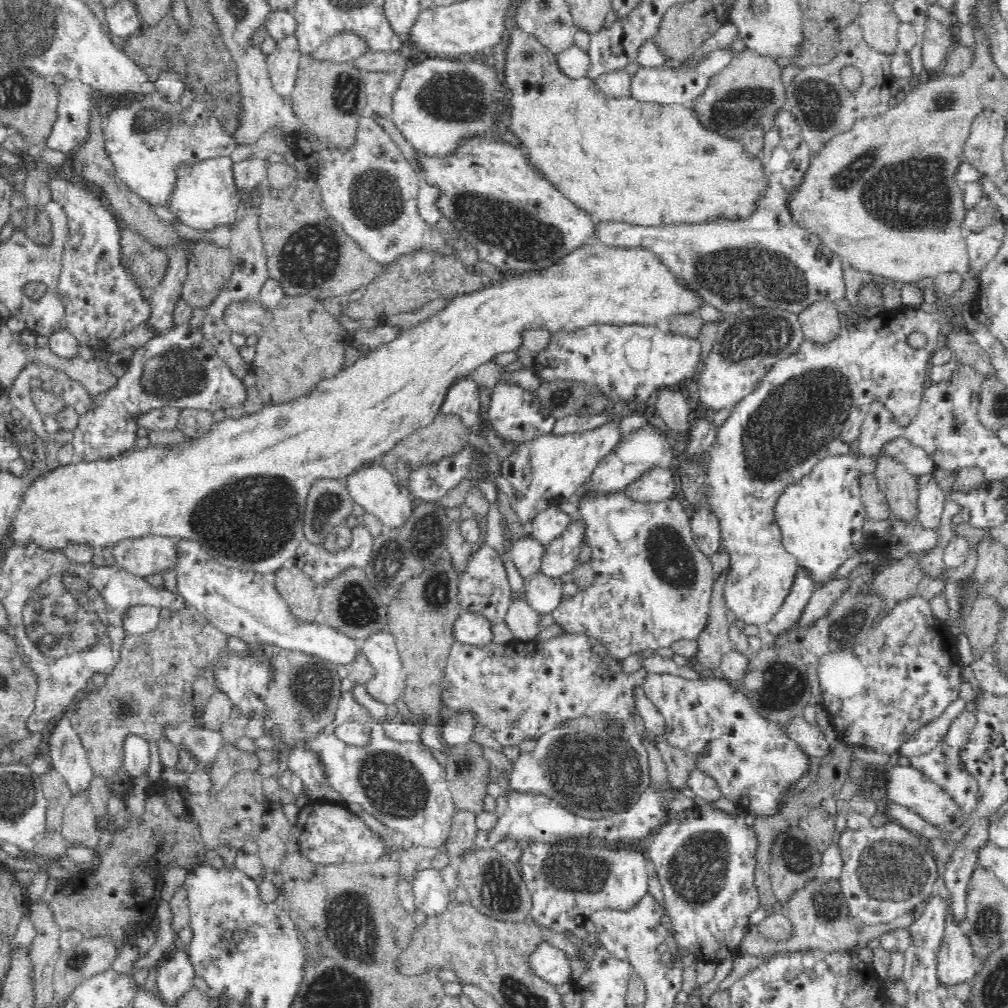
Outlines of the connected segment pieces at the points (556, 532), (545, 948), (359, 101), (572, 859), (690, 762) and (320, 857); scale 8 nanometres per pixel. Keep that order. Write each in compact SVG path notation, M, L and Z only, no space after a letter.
M558 506L545 508L539 512L529 525L530 536L543 545L560 538L571 524L571 518Z
M543 942L542 947L532 952L532 967L536 975L553 985L566 984L570 978L570 960L567 953Z
M310 53L302 54L299 65L296 86L289 103L302 129L328 147L350 151L356 144L360 119L369 113L365 82L360 70L352 63L336 65L318 62L311 58Z
M576 840L558 842L554 845L530 844L530 848L522 849L517 865L532 895L530 918L554 932L572 931L582 925L586 918L590 918L594 912L600 910L630 912L649 892L646 858L633 848L606 849L598 845L590 845L590 842Z
M661 739L658 746L666 764L667 779L677 791L687 788L686 783L691 772L697 768L696 756L680 748L672 748L666 739Z
M311 801L300 809L295 826L300 832L297 841L298 851L314 863L366 863L370 865L384 857L383 836L375 833L362 818L349 811L343 803L316 804Z

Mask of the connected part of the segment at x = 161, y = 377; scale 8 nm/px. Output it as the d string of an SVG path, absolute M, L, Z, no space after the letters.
M189 323L174 325L173 328L158 337L148 340L134 351L129 365L116 386L110 392L104 392L94 397L96 402L88 414L80 416L76 428L73 430L73 447L75 460L92 461L108 460L120 456L121 452L135 448L138 438L138 426L133 422L136 413L148 412L162 407L176 407L185 409L192 407L200 411L229 410L240 408L248 398L248 386L232 372L232 369L219 357L212 344L201 337L200 328L193 328Z

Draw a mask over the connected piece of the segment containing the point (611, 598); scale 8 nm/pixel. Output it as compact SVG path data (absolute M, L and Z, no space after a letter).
M626 489L608 491L607 493L584 493L581 490L580 498L576 498L578 510L580 511L581 522L583 522L583 536L592 549L590 566L593 570L593 583L584 589L577 596L562 598L560 604L551 612L556 623L562 626L564 632L573 632L576 635L586 635L588 638L597 640L599 644L608 650L608 655L623 662L627 656L640 653L644 650L657 650L668 648L677 640L697 640L697 638L710 626L710 602L716 573L712 569L710 557L702 554L696 546L690 528L690 511L675 498L663 500L662 502L646 503L632 499Z

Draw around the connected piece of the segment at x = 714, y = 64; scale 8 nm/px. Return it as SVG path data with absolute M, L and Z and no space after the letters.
M730 46L726 48L716 48L712 52L704 54L696 66L688 66L688 68L679 68L674 66L672 69L658 66L640 68L631 77L631 96L640 102L648 104L674 104L682 103L686 107L691 106L693 100L705 91L706 84L709 83L710 76L714 76L720 72L732 60L732 50Z

